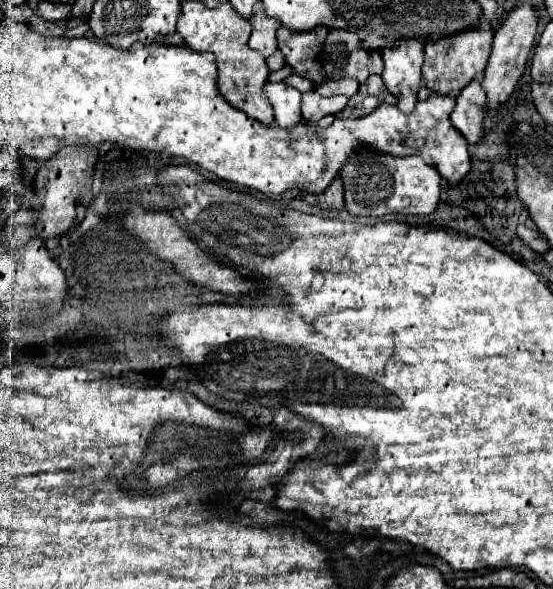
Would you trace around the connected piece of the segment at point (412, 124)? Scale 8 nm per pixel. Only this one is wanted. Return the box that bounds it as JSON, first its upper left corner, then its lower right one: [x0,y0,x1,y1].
[335,93,471,185]

